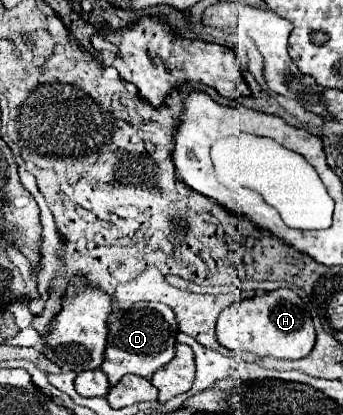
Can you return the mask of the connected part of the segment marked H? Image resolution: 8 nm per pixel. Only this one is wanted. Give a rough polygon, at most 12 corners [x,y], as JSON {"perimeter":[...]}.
{"perimeter":[[298,293],[226,307],[216,339],[232,351],[302,359],[316,331]]}

